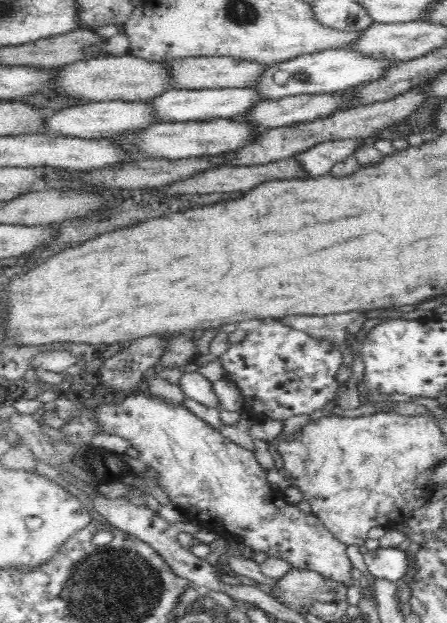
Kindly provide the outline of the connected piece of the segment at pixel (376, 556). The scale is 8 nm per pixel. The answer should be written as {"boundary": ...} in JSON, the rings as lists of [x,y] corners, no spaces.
{"boundary":[[[404,546],[379,547],[362,555],[371,576],[375,579],[397,582],[399,578],[405,576],[407,568],[409,568]]]}

